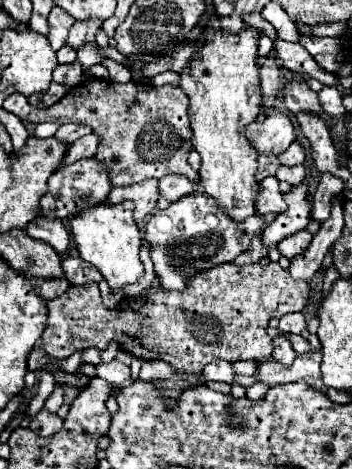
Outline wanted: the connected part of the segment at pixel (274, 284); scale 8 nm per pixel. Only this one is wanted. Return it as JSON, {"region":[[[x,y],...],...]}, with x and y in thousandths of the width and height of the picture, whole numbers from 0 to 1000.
{"region":[[[767,559],[756,567],[739,563],[705,563],[705,567],[670,567],[670,563],[625,563],[619,571],[591,571],[585,580],[568,580],[517,623],[506,618],[472,618],[449,614],[449,588],[415,614],[398,631],[352,635],[341,648],[324,657],[301,657],[278,610],[273,606],[233,606],[233,610],[199,610],[188,627],[136,640],[136,699],[119,712],[119,742],[136,759],[148,763],[193,763],[210,751],[244,746],[244,742],[273,742],[273,746],[301,746],[313,729],[341,733],[341,742],[386,763],[403,768],[466,768],[483,776],[500,797],[489,797],[477,810],[483,819],[438,819],[460,844],[472,849],[472,866],[494,870],[506,857],[511,836],[528,827],[551,827],[574,819],[568,802],[585,776],[608,768],[648,768],[648,772],[676,772],[676,768],[761,768],[773,759],[773,721],[761,716],[756,699],[773,678],[801,678],[807,670],[830,665],[858,665],[864,652],[875,648],[881,631],[881,610],[875,601],[835,597],[813,576],[795,571],[790,559]]]}

